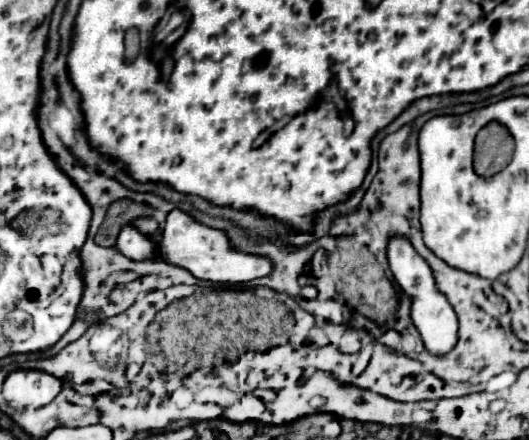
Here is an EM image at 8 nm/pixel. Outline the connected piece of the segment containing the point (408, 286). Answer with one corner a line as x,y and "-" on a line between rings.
395,234
395,238
389,238
387,242
387,260
389,260
389,268
393,272
395,282
399,284
403,294
407,294
407,298
411,300
411,320
419,330
425,342
425,348
431,354
449,352
457,342
457,316
451,310
451,304
447,302
447,298
443,298
439,288
435,286
435,278
427,262
423,262
423,258
415,254
411,242
407,242
407,238
399,238
399,234

